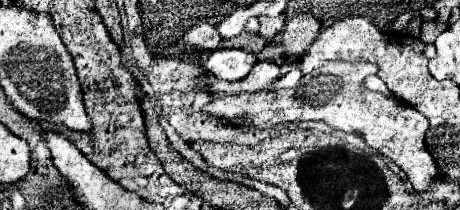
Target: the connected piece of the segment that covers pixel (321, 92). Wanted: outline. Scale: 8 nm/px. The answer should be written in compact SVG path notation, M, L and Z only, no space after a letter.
M338 61L336 67L340 69L340 75L302 75L300 83L296 85L296 89L278 89L278 91L260 91L260 93L242 93L242 95L220 95L216 99L212 99L204 111L210 115L218 115L234 125L240 127L258 127L258 129L268 129L274 127L278 123L298 123L298 121L326 121L332 129L340 129L346 133L360 133L364 137L364 141L378 151L380 155L392 159L396 165L402 167L402 171L406 173L406 177L410 179L410 183L414 185L416 191L426 191L430 181L438 175L436 163L432 161L432 155L426 149L426 131L428 131L428 119L424 115L420 115L414 107L402 103L402 101L394 101L384 97L382 93L372 93L364 87L364 79L368 73L376 73L378 67L374 63L364 63L364 61L356 61L356 63L344 63Z

